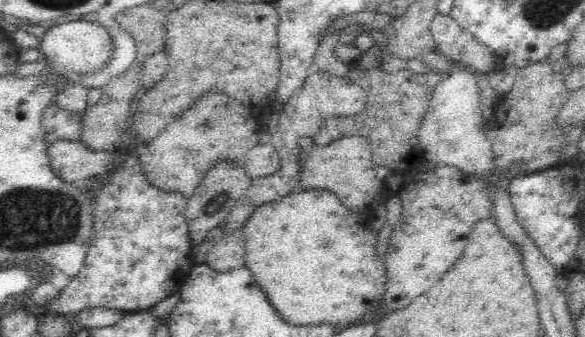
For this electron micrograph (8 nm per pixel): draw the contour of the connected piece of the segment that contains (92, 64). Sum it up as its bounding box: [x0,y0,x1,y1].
[40,20,114,74]

